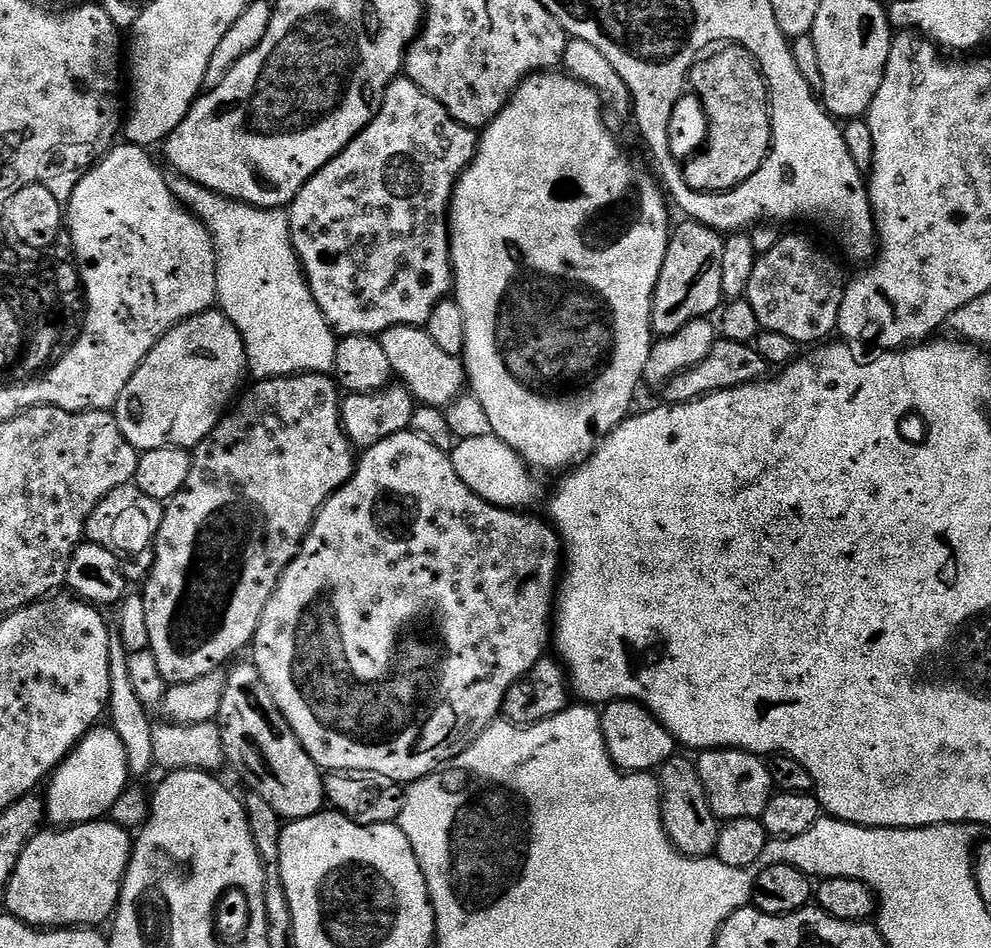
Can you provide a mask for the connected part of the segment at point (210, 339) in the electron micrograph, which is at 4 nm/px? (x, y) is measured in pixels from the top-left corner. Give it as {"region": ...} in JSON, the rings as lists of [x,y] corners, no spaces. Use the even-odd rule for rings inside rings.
{"region":[[[209,310],[183,320],[156,343],[150,354],[146,354],[142,366],[134,370],[134,378],[126,382],[122,394],[116,399],[114,415],[126,442],[133,444],[140,452],[158,450],[162,446],[195,450],[216,429],[216,423],[241,391],[240,383],[244,376],[246,380],[247,366],[242,338],[234,322],[230,322],[230,318],[226,318],[223,312]]]}

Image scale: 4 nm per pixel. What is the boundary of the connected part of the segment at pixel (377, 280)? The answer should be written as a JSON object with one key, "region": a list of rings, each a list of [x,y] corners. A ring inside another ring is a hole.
{"region":[[[397,78],[384,91],[384,101],[377,110],[375,118],[333,160],[326,162],[322,170],[315,172],[306,182],[306,186],[302,186],[302,190],[298,190],[298,194],[292,199],[287,209],[292,231],[292,245],[300,260],[303,274],[308,279],[310,290],[314,294],[314,302],[318,302],[326,322],[332,327],[337,337],[379,337],[380,333],[394,326],[427,325],[430,314],[434,314],[434,310],[442,301],[449,299],[454,285],[452,254],[448,241],[448,209],[452,206],[452,191],[456,188],[457,180],[476,156],[477,143],[478,136],[473,129],[459,124],[439,102],[430,98],[430,94],[426,94],[413,80]]]}

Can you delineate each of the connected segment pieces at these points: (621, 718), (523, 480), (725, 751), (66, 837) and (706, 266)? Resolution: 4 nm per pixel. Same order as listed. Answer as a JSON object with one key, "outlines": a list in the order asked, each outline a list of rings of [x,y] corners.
{"outlines":[[[[612,700],[600,712],[602,738],[610,758],[621,772],[652,772],[677,751],[676,739],[654,718],[648,708],[633,700]]],[[[497,436],[461,440],[450,455],[454,470],[458,470],[458,478],[462,478],[462,482],[466,482],[466,486],[470,486],[470,490],[474,490],[474,494],[478,494],[486,502],[513,510],[527,509],[527,504],[535,502],[536,480],[531,476],[533,473],[529,465]]],[[[714,748],[697,756],[700,757],[695,757],[694,763],[708,795],[708,805],[721,821],[763,817],[774,789],[767,763],[761,757],[738,748]]],[[[101,818],[52,831],[56,832],[37,832],[22,850],[2,894],[3,911],[41,930],[107,925],[120,904],[124,875],[132,861],[134,840],[129,829]]],[[[688,218],[685,221],[685,224],[677,228],[675,225],[671,229],[666,258],[662,262],[662,270],[652,295],[652,330],[660,338],[678,334],[686,322],[711,317],[711,312],[716,312],[725,299],[722,290],[722,250],[725,237],[717,229],[699,220]]]]}

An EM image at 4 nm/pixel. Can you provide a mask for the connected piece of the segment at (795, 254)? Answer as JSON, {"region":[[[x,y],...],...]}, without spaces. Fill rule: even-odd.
{"region":[[[784,234],[774,250],[757,255],[746,299],[763,331],[786,334],[797,346],[816,346],[837,331],[845,287],[846,276],[822,249],[815,248],[804,236]]]}

